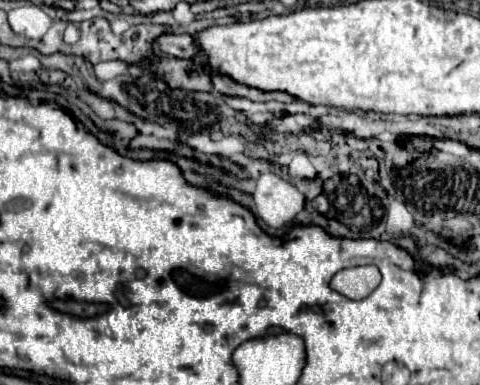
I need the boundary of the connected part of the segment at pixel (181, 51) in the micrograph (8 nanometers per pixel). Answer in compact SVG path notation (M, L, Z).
M163 34L157 38L157 50L177 58L197 58L201 56L199 46L191 34Z

